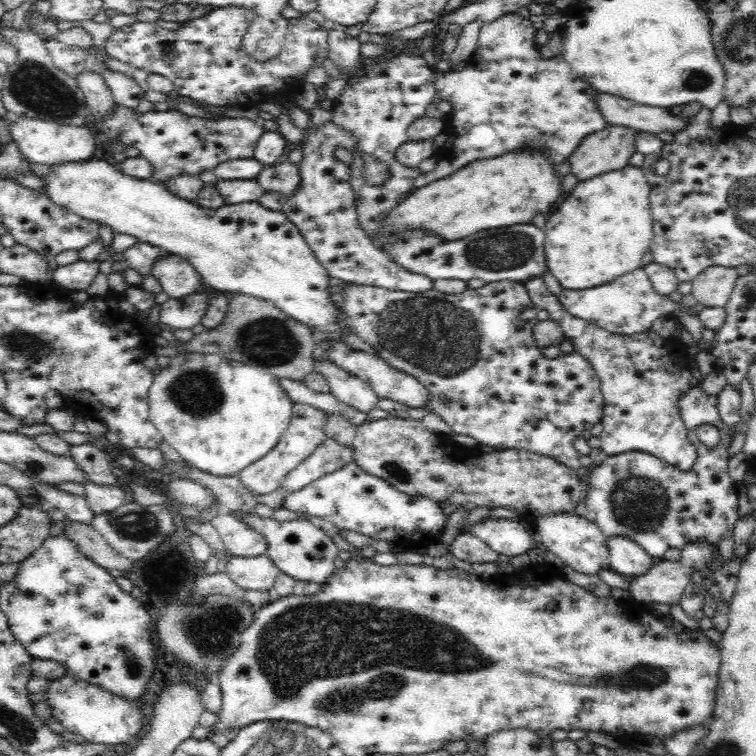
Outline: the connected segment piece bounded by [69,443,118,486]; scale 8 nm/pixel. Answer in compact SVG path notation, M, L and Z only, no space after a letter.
M90 443L72 445L69 455L80 465L87 478L100 486L115 486L116 476L110 469L110 461L102 449Z

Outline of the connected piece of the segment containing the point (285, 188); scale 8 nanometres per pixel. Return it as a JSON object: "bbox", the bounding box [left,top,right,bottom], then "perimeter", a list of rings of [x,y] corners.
{"bbox":[256,157,302,199],"perimeter":[[[285,157],[275,165],[264,166],[256,180],[265,193],[278,193],[288,199],[298,191],[302,183],[299,173],[299,166]]]}

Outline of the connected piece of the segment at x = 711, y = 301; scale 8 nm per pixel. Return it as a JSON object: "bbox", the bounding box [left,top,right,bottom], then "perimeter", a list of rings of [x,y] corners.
{"bbox":[691,267,738,309],"perimeter":[[[708,267],[691,280],[691,293],[706,307],[717,306],[724,309],[738,277],[735,268]]]}

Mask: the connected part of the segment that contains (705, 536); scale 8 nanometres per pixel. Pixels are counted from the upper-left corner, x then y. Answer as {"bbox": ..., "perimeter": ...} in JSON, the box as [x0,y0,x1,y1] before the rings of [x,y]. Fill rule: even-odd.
{"bbox":[585,386,739,561],"perimeter":[[[693,386],[690,391],[680,397],[680,417],[686,427],[686,436],[696,447],[698,458],[688,472],[652,456],[648,452],[630,451],[614,456],[605,456],[600,466],[593,465],[589,469],[588,485],[585,493],[587,513],[585,517],[600,527],[604,536],[622,536],[639,544],[655,561],[659,561],[670,549],[682,550],[685,544],[710,543],[718,549],[718,542],[722,535],[733,530],[739,519],[737,484],[728,475],[728,448],[732,441],[732,427],[721,419],[717,407],[717,397],[709,396],[699,386]],[[702,424],[716,426],[720,433],[720,441],[714,447],[704,445],[696,436],[696,428]]]}

